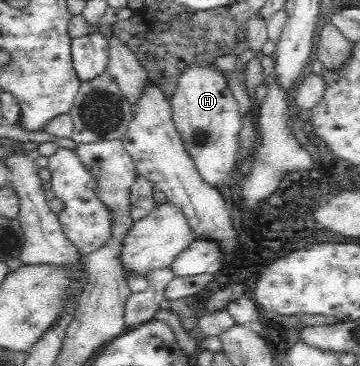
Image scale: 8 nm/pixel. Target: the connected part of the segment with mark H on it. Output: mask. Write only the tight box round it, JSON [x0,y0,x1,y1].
[168,64,241,188]

